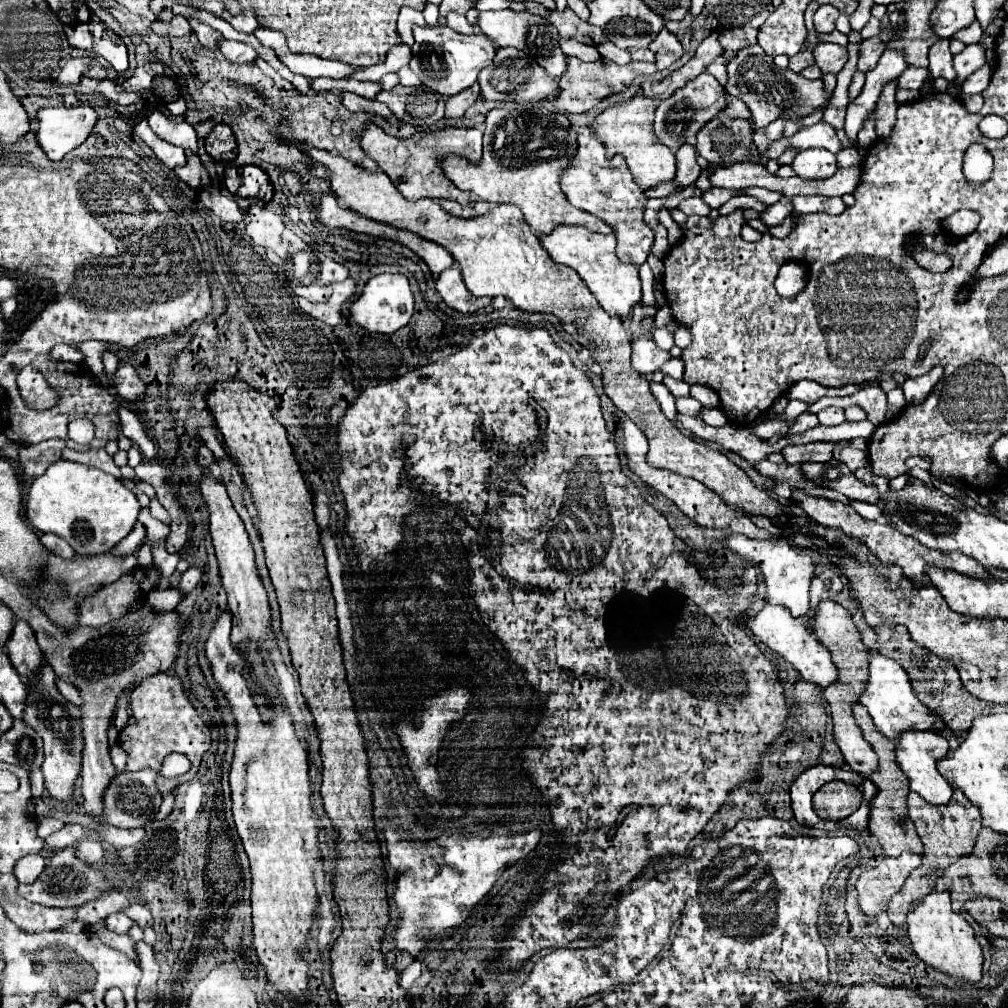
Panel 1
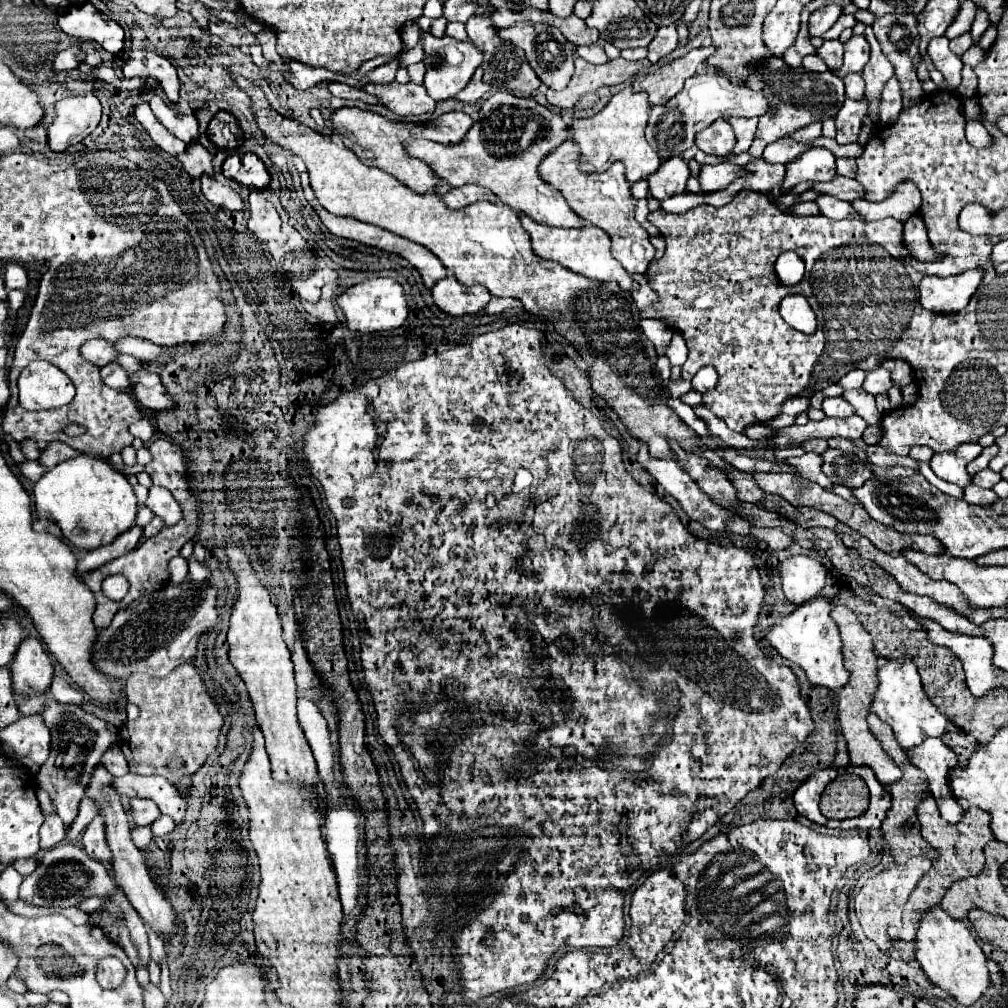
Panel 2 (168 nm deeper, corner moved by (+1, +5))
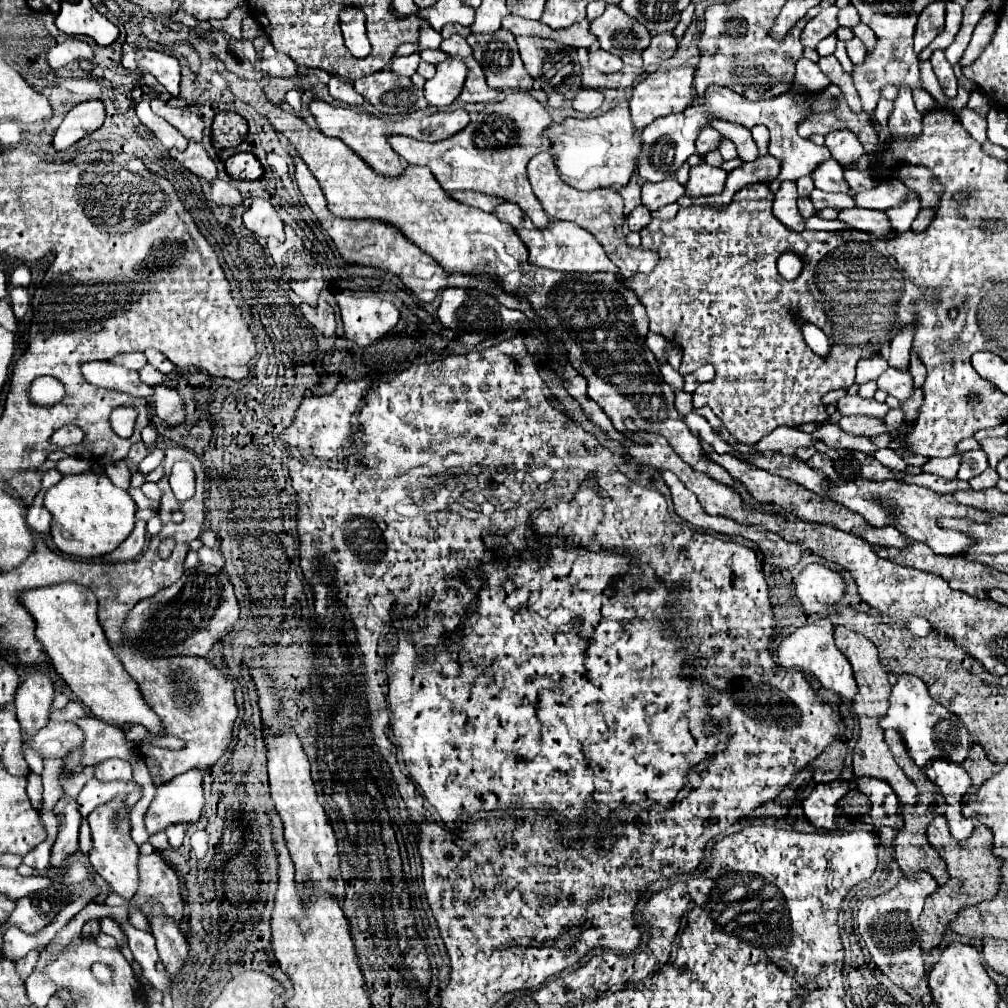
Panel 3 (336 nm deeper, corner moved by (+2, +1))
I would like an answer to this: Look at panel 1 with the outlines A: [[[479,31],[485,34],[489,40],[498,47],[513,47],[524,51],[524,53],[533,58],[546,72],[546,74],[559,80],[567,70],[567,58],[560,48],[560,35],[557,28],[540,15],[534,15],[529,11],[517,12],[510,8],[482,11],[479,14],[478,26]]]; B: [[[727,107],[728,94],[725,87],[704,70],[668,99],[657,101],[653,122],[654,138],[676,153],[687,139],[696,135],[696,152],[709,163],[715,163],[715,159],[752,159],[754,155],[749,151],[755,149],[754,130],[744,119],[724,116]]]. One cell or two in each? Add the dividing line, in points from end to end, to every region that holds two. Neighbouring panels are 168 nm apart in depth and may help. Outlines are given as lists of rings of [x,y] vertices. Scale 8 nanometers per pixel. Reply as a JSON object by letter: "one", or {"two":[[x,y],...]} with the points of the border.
{"A":"one","B":{"two":[[722,113],[720,112],[711,118],[696,134]]}}

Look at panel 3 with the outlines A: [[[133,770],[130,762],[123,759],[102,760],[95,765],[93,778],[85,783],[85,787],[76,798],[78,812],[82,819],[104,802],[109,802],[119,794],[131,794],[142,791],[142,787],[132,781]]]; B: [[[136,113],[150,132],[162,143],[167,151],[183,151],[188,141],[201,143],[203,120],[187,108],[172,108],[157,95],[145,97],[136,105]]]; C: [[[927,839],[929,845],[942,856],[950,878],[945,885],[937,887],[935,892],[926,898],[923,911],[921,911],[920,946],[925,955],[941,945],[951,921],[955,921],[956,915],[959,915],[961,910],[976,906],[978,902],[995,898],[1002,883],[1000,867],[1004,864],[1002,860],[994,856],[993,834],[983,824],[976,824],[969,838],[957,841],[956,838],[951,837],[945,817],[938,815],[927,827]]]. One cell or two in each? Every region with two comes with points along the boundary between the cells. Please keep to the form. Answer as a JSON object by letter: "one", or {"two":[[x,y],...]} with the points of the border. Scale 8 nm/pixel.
{"A":{"two":[[93,777],[104,782],[112,780],[131,781]]},"B":{"two":[[150,98],[149,106],[166,119],[187,141]]},"C":"one"}

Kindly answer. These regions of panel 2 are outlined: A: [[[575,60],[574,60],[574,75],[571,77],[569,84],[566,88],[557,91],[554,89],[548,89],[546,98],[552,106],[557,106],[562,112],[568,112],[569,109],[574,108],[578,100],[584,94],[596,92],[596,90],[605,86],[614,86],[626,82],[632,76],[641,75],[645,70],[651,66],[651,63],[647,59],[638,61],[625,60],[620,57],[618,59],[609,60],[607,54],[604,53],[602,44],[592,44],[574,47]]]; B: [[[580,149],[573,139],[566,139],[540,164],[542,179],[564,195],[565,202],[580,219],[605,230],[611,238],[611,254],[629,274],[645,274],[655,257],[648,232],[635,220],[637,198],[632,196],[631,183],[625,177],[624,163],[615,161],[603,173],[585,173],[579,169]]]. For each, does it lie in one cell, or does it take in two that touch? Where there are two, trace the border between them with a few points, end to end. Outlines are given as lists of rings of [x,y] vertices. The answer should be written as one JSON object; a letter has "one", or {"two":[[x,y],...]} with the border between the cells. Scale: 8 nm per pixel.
{"A":{"two":[[576,56],[595,64],[609,61]]},"B":"one"}

